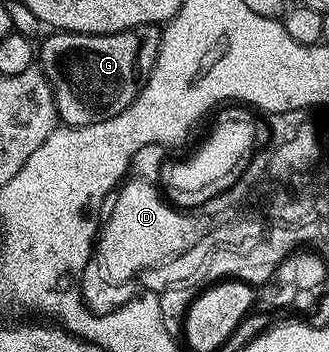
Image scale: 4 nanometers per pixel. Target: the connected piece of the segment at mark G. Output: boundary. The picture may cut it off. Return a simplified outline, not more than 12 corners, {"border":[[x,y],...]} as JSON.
{"border":[[155,24],[39,44],[60,123],[103,122],[143,90]]}

